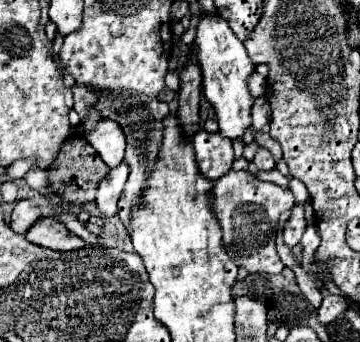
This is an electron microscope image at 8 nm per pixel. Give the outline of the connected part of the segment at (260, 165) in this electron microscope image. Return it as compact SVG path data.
M260 146L260 148L256 150L256 156L254 156L252 162L256 164L258 170L272 170L272 168L274 168L274 158L272 158L270 150L264 148L264 146Z

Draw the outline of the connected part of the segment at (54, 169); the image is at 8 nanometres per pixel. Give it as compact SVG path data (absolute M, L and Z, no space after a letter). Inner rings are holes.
M70 138L62 144L58 158L46 170L46 174L48 174L50 190L58 198L62 198L62 202L66 202L66 204L88 204L96 196L96 188L98 188L100 180L104 180L108 176L108 168L102 164L102 158L94 152L94 148L90 144L86 144L84 138Z

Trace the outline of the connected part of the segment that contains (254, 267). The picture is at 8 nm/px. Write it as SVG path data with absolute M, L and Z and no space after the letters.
M230 170L222 178L214 180L212 210L222 226L222 240L226 254L236 262L236 266L248 272L278 274L284 264L276 254L276 228L278 216L294 206L294 196L290 188L276 186L272 182L262 182L248 170Z

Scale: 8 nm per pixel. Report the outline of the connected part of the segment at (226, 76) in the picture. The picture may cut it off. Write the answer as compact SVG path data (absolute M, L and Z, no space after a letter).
M200 6L200 18L198 18L198 26L196 26L194 46L196 46L198 66L202 70L204 96L216 108L216 120L220 124L220 132L230 140L242 138L242 132L252 122L250 108L254 104L254 100L248 92L248 86L246 86L246 78L250 76L250 72L256 66L250 62L244 44L234 36L228 22L218 12L214 12L214 14L202 12L202 6Z

